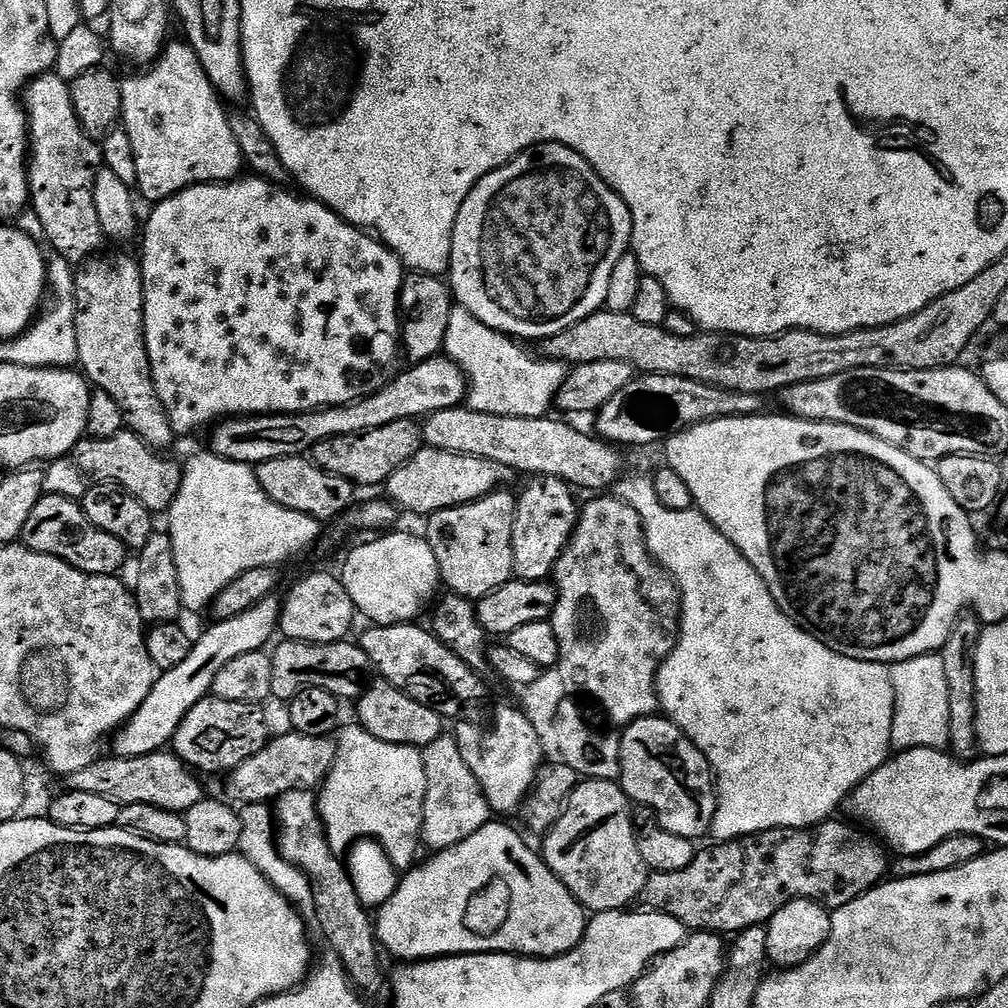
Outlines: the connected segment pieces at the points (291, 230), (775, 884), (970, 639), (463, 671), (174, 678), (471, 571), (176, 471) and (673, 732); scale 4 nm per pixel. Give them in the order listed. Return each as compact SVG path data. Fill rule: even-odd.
M251 174L243 178L229 180L226 184L195 184L193 188L182 190L170 198L159 201L156 208L148 216L148 225L143 225L142 240L144 236L144 256L142 255L142 271L144 273L144 333L146 334L146 350L152 367L154 386L158 390L158 398L162 398L162 406L166 406L172 429L177 437L183 438L199 428L207 429L217 422L234 416L273 416L287 412L317 412L319 408L337 408L343 404L355 404L356 401L382 390L382 386L389 384L401 371L402 345L400 343L400 329L402 327L402 313L400 311L400 291L404 285L406 269L396 255L385 244L381 244L375 235L369 234L345 222L337 212L331 212L326 205L315 198L305 198L303 195L295 196L287 192L287 187L273 184L271 180L263 180L261 176Z
M829 818L823 824L813 824L810 828L775 828L774 830L759 832L753 836L741 836L739 840L716 842L711 845L713 848L701 847L697 851L694 862L690 862L690 866L686 866L686 870L654 872L649 875L646 886L640 892L640 900L643 907L654 912L670 914L670 918L678 918L678 922L682 922L685 929L692 932L714 932L717 934L729 934L728 932L732 932L731 934L739 934L745 932L747 928L759 928L767 925L768 920L774 914L778 914L778 910L782 910L782 906L786 906L786 902L791 900L813 900L824 905L829 910L846 906L850 902L854 902L854 898L858 898L862 894L866 894L871 888L876 887L877 884L881 883L889 875L890 856L886 851L885 845L879 839L873 838L867 831L853 826L843 819L840 819L841 821L836 819Z
M968 614L957 620L950 638L946 638L939 653L942 666L946 666L946 686L950 686L950 738L948 748L957 760L977 759L980 739L976 729L976 647L982 625L975 615Z
M419 623L368 626L358 637L360 648L370 658L379 679L398 686L410 698L421 700L423 704L439 705L440 695L452 695L456 700L480 700L487 694L478 673L458 654L454 654L427 627L419 628Z
M273 594L234 618L209 623L209 628L195 637L190 654L182 658L182 663L174 666L174 670L157 675L150 694L146 694L146 702L142 702L128 723L117 728L111 737L111 751L122 758L138 758L167 749L178 726L182 726L182 718L211 693L214 678L218 678L222 666L234 662L234 658L242 658L242 654L267 649L273 643L272 635L277 635L280 626L281 603L281 597Z
M501 490L491 492L481 500L447 508L428 517L427 542L434 550L440 579L449 593L475 602L513 579L511 538L516 503L515 495Z
M127 430L114 434L114 438L85 435L84 439L72 447L70 453L71 460L83 470L89 481L123 488L134 498L138 498L138 502L142 502L142 506L146 506L153 514L167 513L184 477L181 465L176 465L164 456L167 455L151 448L149 444L142 442L142 438L138 438L138 434Z
M663 715L643 716L619 733L619 785L633 805L649 808L670 834L700 842L712 831L716 809L716 781L712 767L673 720Z

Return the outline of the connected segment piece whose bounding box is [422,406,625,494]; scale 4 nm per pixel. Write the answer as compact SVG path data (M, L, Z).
M461 406L438 410L423 417L422 431L425 445L434 450L450 450L450 454L490 458L490 462L502 462L502 466L506 466L514 474L525 472L528 478L552 477L564 480L573 489L589 488L592 494L611 489L621 479L625 471L624 460L611 443L595 435L587 436L560 420L550 419L547 415L503 417Z

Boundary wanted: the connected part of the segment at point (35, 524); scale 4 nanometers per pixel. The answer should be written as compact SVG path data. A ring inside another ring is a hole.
M45 494L34 506L26 527L20 535L23 547L38 554L46 554L95 576L116 576L119 568L127 562L130 550L114 534L96 528L90 518L86 518L83 507L77 501L61 496Z

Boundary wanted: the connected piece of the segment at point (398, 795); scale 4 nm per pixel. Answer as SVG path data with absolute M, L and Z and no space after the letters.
M359 723L341 727L335 733L336 757L328 777L318 792L320 817L324 823L324 837L330 842L330 850L338 857L347 857L352 846L362 839L377 840L398 870L407 870L417 863L416 851L421 851L420 831L424 821L424 799L428 789L426 766L419 748L394 746L374 738Z

